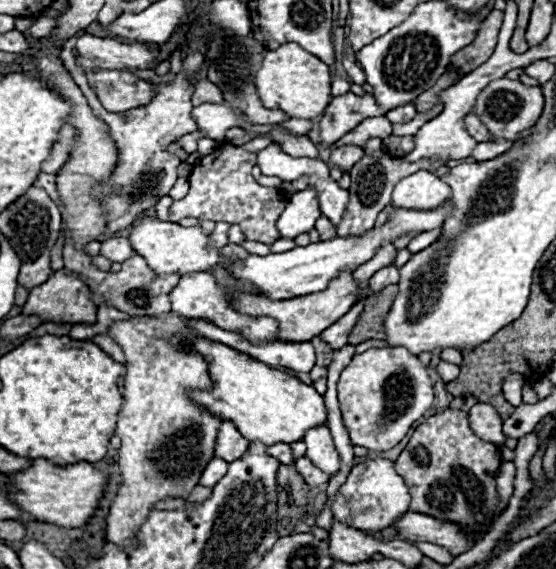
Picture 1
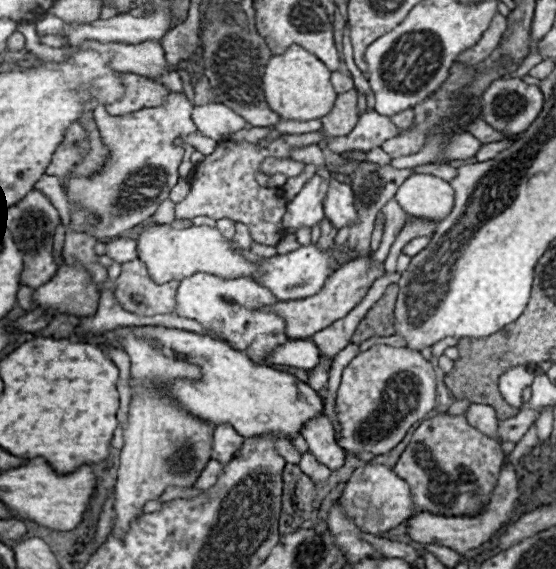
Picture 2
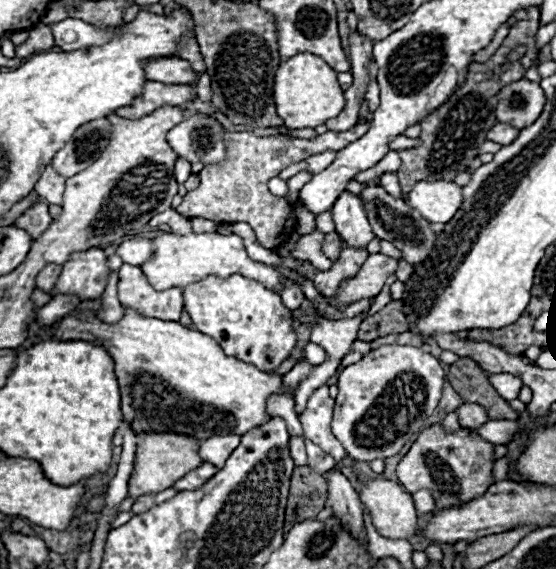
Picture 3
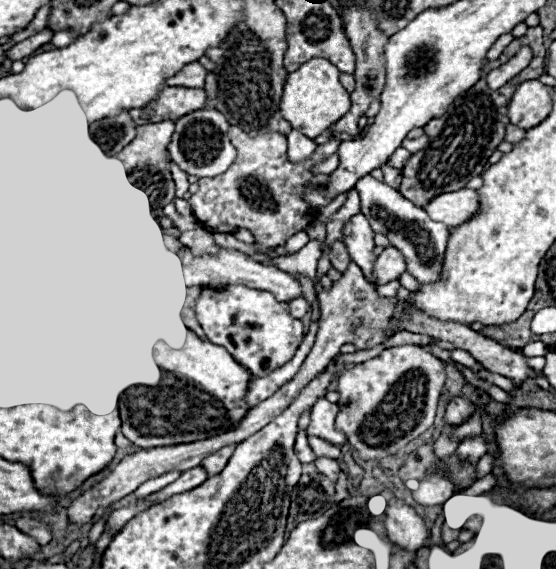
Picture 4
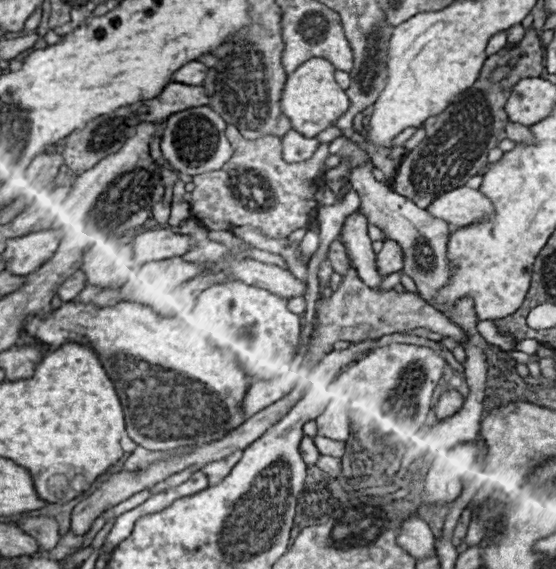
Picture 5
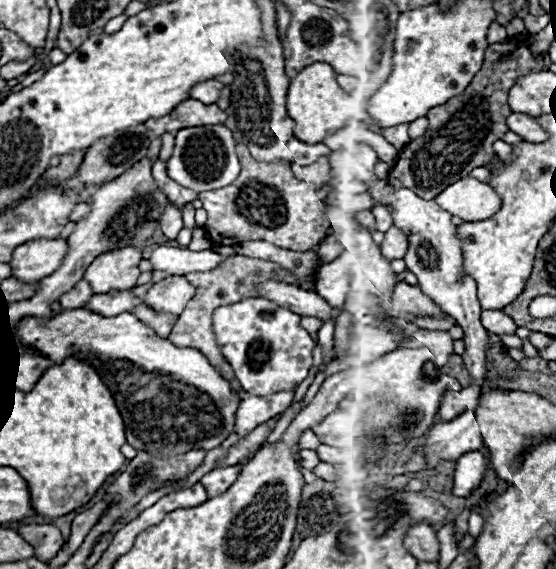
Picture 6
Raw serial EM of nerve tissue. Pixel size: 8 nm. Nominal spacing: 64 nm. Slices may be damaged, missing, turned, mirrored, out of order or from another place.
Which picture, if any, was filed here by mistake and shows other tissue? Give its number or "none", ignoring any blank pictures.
none

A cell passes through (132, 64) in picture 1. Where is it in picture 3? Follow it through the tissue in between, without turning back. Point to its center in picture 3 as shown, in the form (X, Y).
(172, 71)

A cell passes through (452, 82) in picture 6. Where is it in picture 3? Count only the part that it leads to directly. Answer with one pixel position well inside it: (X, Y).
(419, 66)

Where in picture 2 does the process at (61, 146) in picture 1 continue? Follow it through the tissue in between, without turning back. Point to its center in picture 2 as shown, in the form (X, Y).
(75, 147)

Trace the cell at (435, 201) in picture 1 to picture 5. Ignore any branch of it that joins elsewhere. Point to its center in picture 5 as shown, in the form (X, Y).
(464, 207)

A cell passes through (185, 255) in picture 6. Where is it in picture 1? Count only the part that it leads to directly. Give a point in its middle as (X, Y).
(117, 250)

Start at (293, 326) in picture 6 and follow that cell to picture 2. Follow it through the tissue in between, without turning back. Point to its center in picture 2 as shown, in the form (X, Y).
(231, 307)

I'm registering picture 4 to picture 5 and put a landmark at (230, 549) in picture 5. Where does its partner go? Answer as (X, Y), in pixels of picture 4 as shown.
(225, 546)

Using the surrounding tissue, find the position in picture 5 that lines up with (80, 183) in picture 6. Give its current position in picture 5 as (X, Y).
(70, 167)

